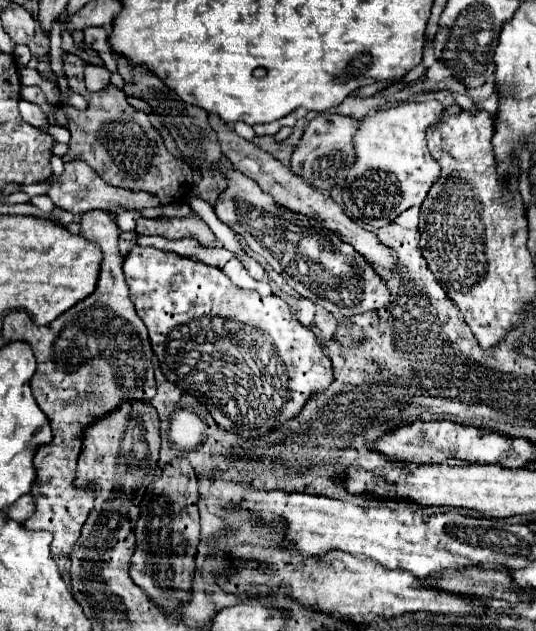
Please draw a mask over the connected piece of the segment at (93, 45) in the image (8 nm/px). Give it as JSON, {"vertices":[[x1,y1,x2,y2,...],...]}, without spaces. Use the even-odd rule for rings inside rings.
{"vertices":[[88,27,88,29,84,31,84,35,86,35,86,37,84,37,84,45,86,45,88,49,94,49,98,55,104,55,104,53,110,51,106,29,102,29,102,27]]}

